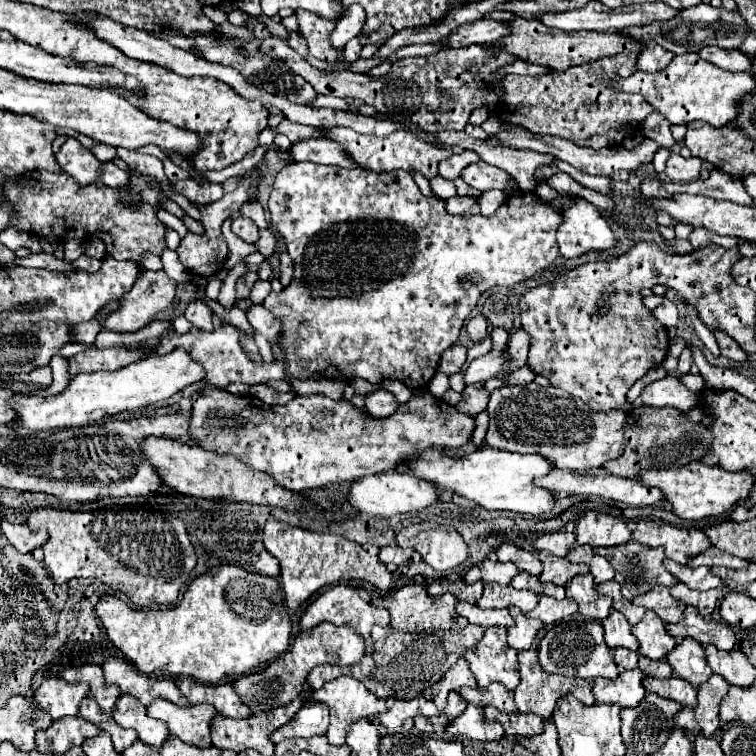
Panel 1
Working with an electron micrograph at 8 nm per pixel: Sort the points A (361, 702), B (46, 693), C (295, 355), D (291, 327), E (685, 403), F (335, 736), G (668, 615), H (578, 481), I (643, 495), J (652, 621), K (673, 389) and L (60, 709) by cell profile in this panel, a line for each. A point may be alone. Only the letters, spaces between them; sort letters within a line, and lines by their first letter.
A F
B L
C D
E K
G
H I
J

